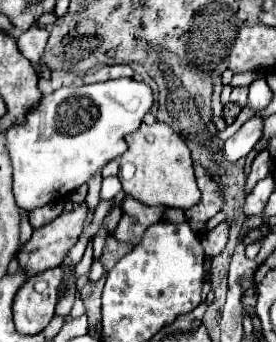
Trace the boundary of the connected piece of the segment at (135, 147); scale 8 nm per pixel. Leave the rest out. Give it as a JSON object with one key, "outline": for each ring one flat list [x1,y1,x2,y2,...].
{"outline":[[159,121,153,125,141,123,141,127,133,135,125,135,125,141,129,149,125,151,125,155,121,155,118,173,125,193,147,205,169,205,175,209,189,209,199,201,201,191,195,183,189,147,169,125]]}

